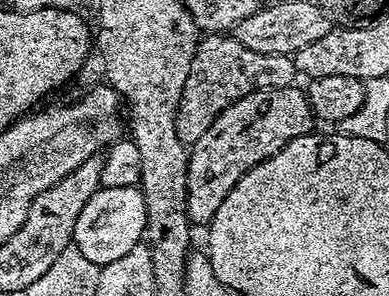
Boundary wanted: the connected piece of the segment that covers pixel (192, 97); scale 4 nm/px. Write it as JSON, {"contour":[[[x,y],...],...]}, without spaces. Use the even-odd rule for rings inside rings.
{"contour":[[[211,34],[200,39],[197,46],[197,54],[189,66],[189,78],[185,78],[185,90],[181,92],[181,102],[177,110],[175,125],[177,126],[177,138],[188,146],[195,144],[209,126],[213,126],[215,119],[233,102],[253,94],[257,90],[266,88],[290,88],[296,83],[297,73],[295,61],[291,56],[281,54],[257,54],[257,50],[249,50],[249,46],[241,46],[241,42],[235,40],[231,34]]]}

